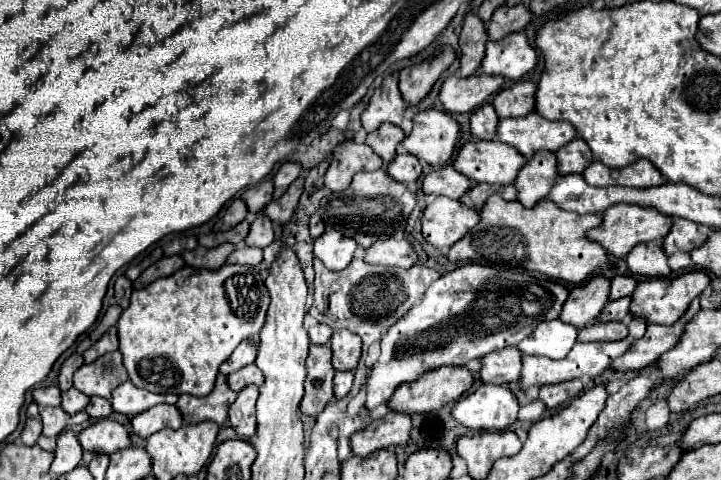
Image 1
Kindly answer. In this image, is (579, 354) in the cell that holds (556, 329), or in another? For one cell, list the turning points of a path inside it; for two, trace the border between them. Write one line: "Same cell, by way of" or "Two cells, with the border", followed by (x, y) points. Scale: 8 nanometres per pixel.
Two cells, with the border (523, 355), (541, 355), (555, 360), (565, 359), (568, 356), (570, 349), (572, 349), (572, 347), (577, 342)

